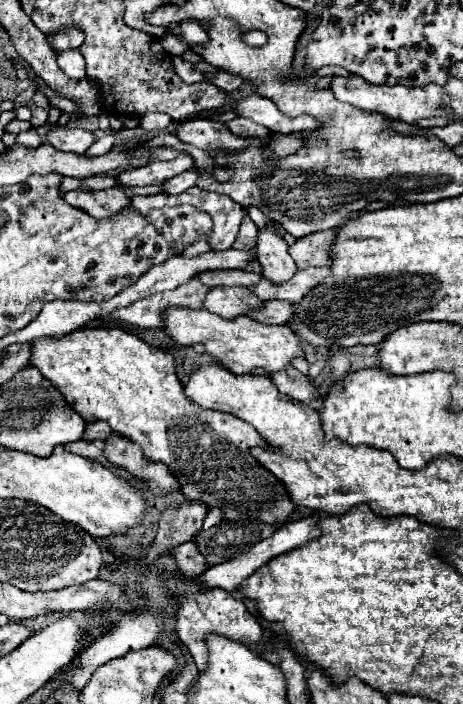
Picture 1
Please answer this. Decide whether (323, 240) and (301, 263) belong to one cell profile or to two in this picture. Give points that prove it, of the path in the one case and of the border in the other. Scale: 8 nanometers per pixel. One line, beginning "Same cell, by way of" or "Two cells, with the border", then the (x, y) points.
Same cell, by way of (308, 249)

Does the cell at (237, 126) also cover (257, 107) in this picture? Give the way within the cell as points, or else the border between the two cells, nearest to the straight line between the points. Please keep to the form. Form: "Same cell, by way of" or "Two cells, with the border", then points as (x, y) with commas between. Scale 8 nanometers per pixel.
Two cells, with the border (239, 117), (249, 118), (250, 120), (256, 122), (256, 124), (264, 125), (266, 128), (268, 128), (268, 130), (271, 130), (272, 134)

